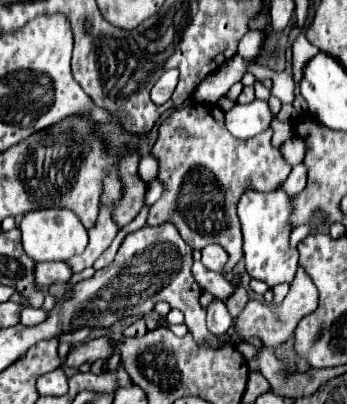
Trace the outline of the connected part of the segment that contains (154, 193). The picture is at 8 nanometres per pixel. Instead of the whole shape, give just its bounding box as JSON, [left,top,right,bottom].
[145,178,164,206]

